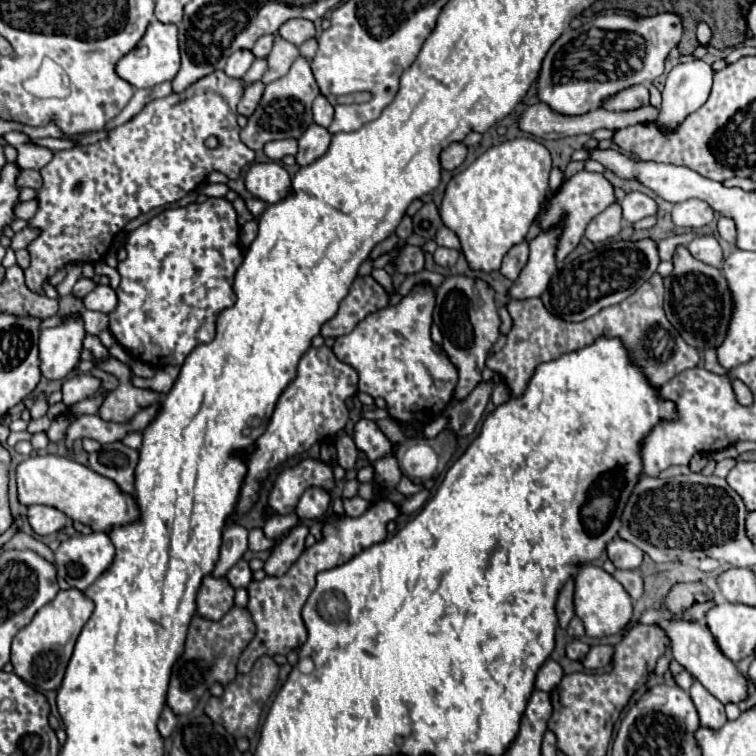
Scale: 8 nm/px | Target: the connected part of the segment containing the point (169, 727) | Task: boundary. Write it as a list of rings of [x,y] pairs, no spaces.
[[[165,706],[163,712],[161,712],[161,718],[159,718],[159,732],[161,732],[161,736],[169,736],[173,732],[175,724],[177,724],[177,716],[173,714],[173,710],[169,706]]]

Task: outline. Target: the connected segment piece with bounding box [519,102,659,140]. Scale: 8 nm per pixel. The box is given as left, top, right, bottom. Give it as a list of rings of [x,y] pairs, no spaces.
[[[537,102],[533,106],[529,106],[523,116],[519,118],[519,128],[523,132],[529,132],[537,138],[547,138],[547,140],[557,140],[557,138],[565,138],[565,136],[577,136],[577,134],[591,134],[599,128],[609,128],[609,130],[617,130],[623,126],[631,126],[631,124],[639,124],[639,122],[655,122],[659,118],[659,108],[647,104],[641,106],[639,110],[627,110],[627,112],[609,112],[605,108],[599,110],[591,110],[587,114],[579,114],[579,116],[565,116],[565,114],[555,114],[555,110],[551,110],[551,106],[547,106],[545,102]]]

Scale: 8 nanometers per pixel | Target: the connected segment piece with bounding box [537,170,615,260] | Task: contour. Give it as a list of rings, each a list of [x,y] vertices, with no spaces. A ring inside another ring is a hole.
[[[581,170],[573,178],[563,182],[563,186],[551,196],[549,206],[543,204],[543,208],[541,208],[539,216],[537,216],[543,230],[547,230],[549,226],[553,226],[561,218],[565,218],[565,228],[563,228],[561,242],[559,242],[559,248],[557,248],[557,260],[565,260],[565,256],[571,254],[577,248],[577,244],[579,244],[579,240],[581,240],[581,236],[583,236],[585,228],[587,228],[587,222],[591,222],[591,218],[595,218],[599,212],[603,212],[613,202],[615,202],[613,186],[603,178],[603,174],[591,174],[591,172]]]

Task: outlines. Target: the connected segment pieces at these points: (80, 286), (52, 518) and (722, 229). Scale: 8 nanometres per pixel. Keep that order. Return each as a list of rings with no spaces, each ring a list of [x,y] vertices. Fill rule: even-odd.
[[[79,278],[77,284],[73,286],[73,294],[75,294],[77,298],[83,298],[83,296],[85,296],[87,292],[91,292],[95,286],[97,286],[97,284],[95,284],[91,278]]]
[[[41,504],[29,506],[27,516],[29,516],[31,528],[37,534],[53,534],[53,532],[59,532],[65,526],[65,522],[67,522],[67,516],[63,512],[51,508],[51,506],[41,506]]]
[[[719,216],[719,222],[717,222],[717,232],[723,240],[727,240],[729,244],[735,242],[735,222],[731,218],[725,218],[725,216]]]

